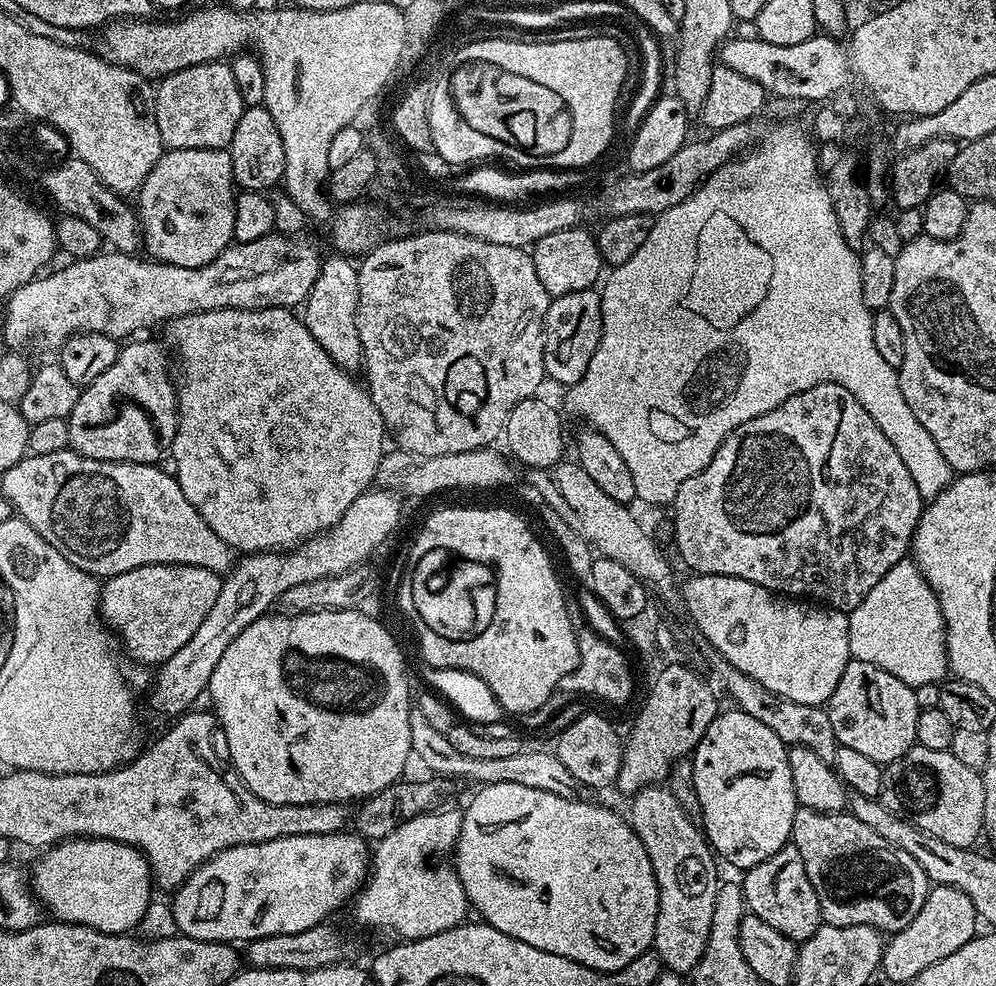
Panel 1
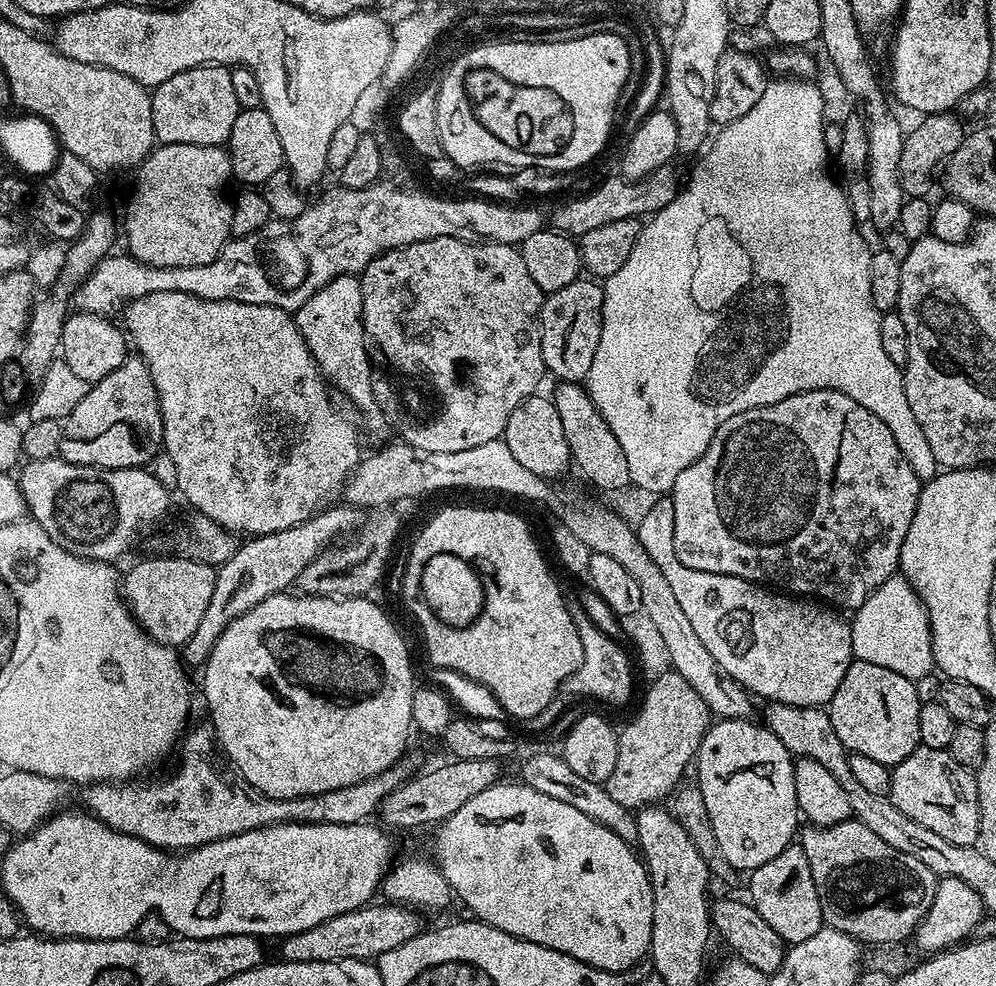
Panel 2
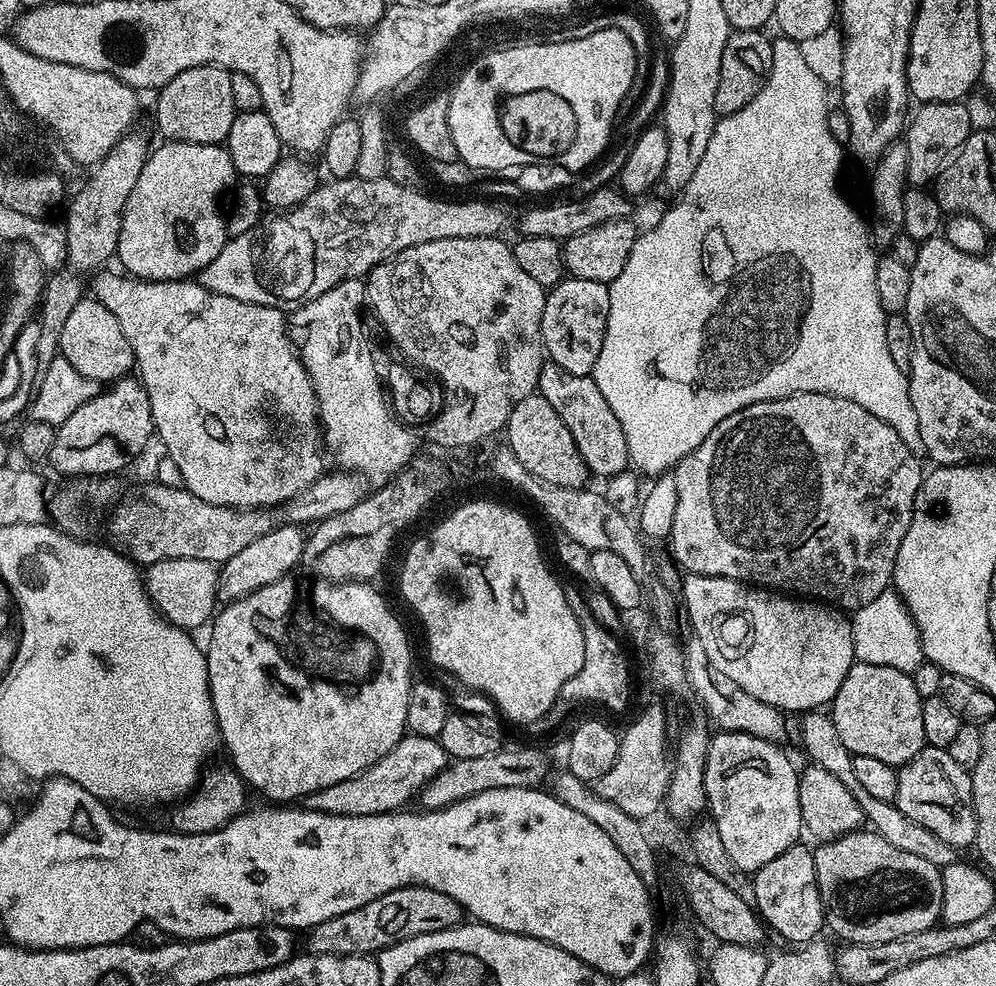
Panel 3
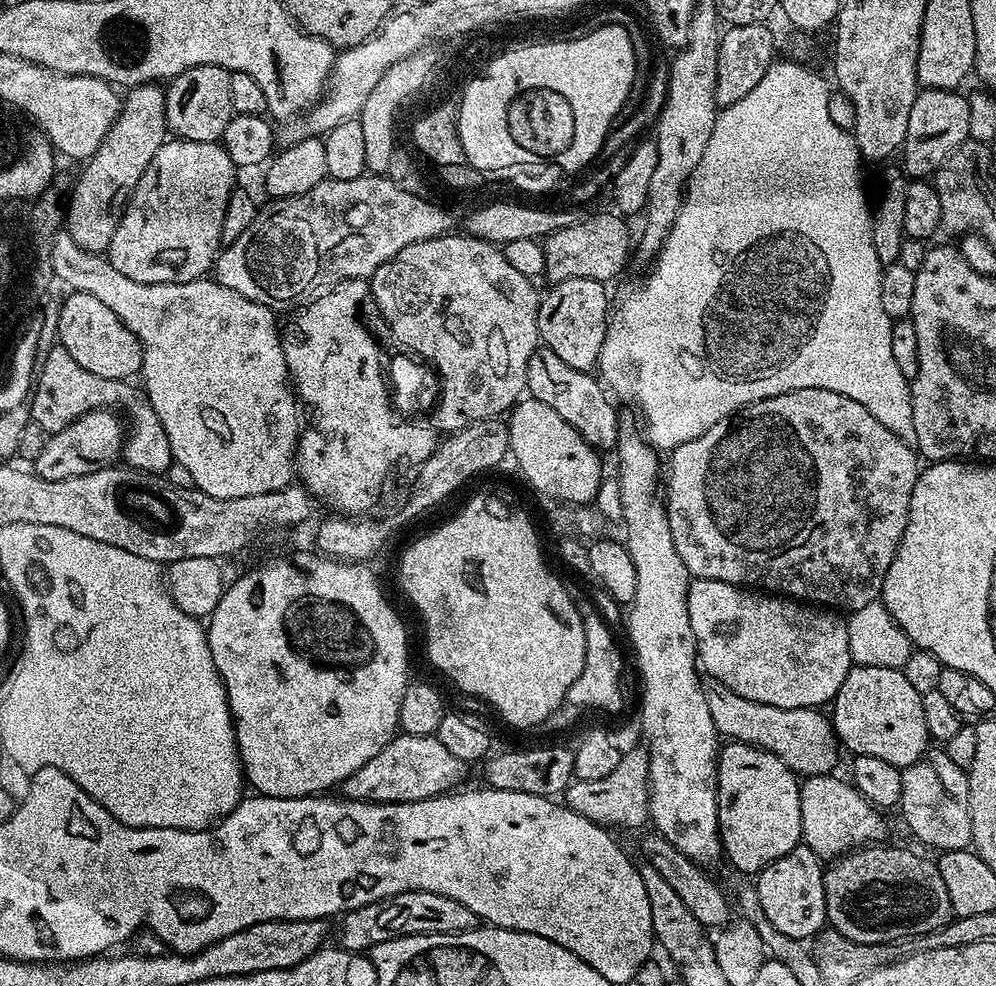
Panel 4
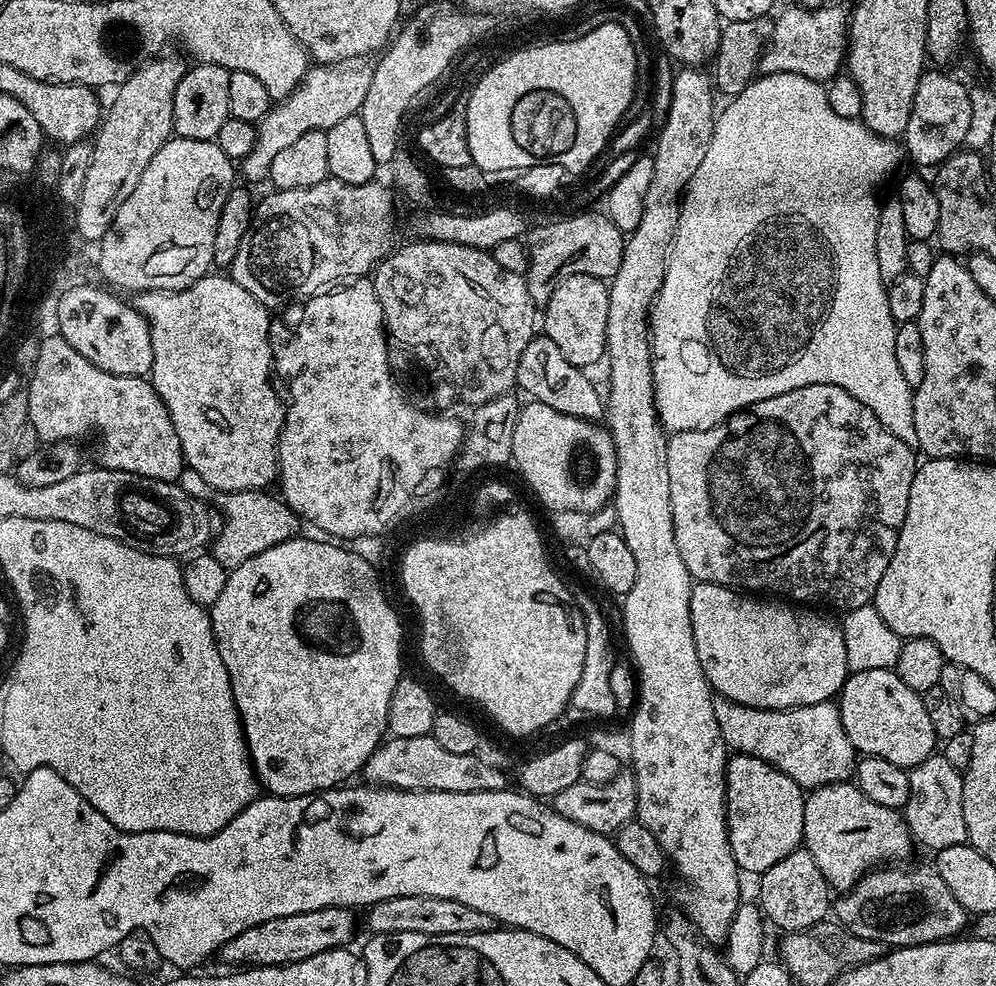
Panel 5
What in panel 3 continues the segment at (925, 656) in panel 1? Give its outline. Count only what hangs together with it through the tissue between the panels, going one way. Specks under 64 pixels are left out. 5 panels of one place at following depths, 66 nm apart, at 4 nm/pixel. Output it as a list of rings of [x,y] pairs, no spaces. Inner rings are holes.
[[[895,591],[883,592],[874,598],[874,602],[866,602],[866,606],[859,608],[851,617],[851,622],[854,654],[859,663],[890,666],[909,674],[919,664],[925,663],[918,626]]]

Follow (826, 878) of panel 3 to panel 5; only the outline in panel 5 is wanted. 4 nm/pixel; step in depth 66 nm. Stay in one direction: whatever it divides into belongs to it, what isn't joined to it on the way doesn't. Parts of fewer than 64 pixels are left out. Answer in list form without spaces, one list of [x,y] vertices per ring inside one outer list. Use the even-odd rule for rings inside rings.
[[[920,864],[917,868],[904,868],[908,866],[880,866],[875,870],[869,870],[857,882],[853,888],[849,888],[846,892],[841,892],[834,900],[834,916],[841,926],[850,934],[858,934],[858,938],[870,938],[874,942],[882,942],[886,946],[892,948],[909,948],[910,946],[918,946],[919,944],[937,944],[940,940],[950,940],[961,935],[960,932],[969,927],[970,913],[958,902],[958,898],[954,898],[954,894],[950,894],[950,886],[946,886],[946,882],[942,882],[942,874],[938,874],[935,867]]]

